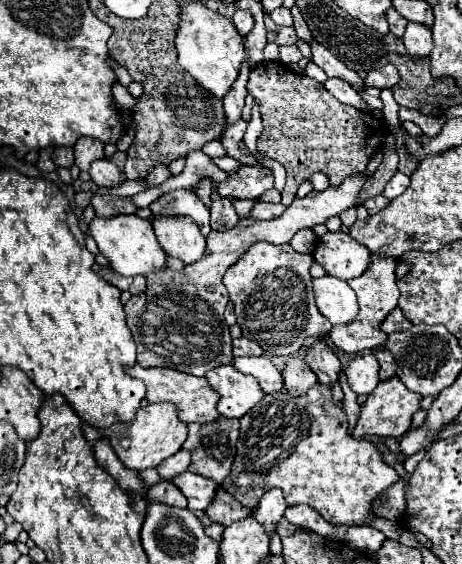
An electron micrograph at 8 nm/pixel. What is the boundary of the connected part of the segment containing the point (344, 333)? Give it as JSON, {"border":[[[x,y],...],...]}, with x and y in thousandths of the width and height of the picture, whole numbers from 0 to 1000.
{"border":[[[805,454],[805,468],[797,472],[797,479],[775,489],[753,496],[758,511],[771,518],[775,525],[775,539],[779,539],[779,553],[771,560],[766,571],[749,574],[749,578],[723,578],[714,589],[714,603],[745,624],[753,628],[771,628],[784,621],[810,621],[818,613],[831,613],[840,603],[840,592],[831,592],[823,585],[823,574],[831,571],[831,564],[861,543],[861,528],[866,528],[866,514],[857,507],[857,461],[853,457],[835,457],[835,454]]]}

